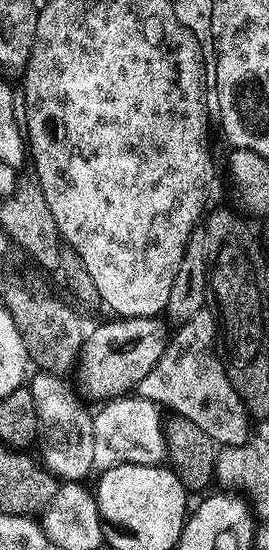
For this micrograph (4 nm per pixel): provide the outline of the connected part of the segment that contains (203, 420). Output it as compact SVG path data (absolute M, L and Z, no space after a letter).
M204 307L200 313L193 315L193 319L182 322L176 329L179 330L176 333L174 330L173 336L168 340L166 351L161 355L161 359L157 359L153 371L149 371L145 379L141 379L137 388L138 396L154 401L164 410L172 409L182 420L201 427L205 435L215 440L216 446L245 444L252 436L251 429L247 426L249 414L241 403L237 391L233 391L233 383L229 383L227 373L223 370L223 362L219 360L215 317L210 308Z

